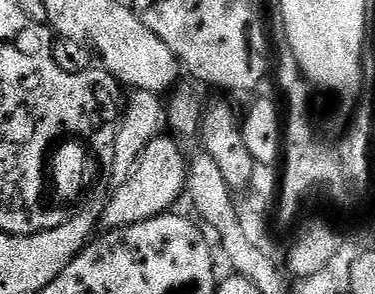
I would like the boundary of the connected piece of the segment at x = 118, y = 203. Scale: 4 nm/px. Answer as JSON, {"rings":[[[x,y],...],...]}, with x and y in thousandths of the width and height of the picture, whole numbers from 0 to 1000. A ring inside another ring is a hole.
{"rings":[[[453,459],[416,463],[397,497],[371,531],[360,575],[315,629],[317,639],[285,680],[285,697],[269,721],[269,762],[288,789],[315,776],[341,776],[365,755],[405,748],[421,735],[453,724],[456,707],[491,663],[499,636],[501,534],[488,534],[480,480]],[[277,762],[277,765],[275,765]]]}

